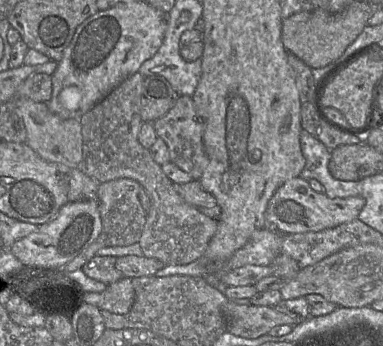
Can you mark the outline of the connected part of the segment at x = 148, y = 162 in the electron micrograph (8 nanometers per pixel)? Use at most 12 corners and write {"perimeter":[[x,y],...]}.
{"perimeter":[[143,78],[79,118],[79,169],[137,181],[138,242],[165,265],[203,257],[218,223],[183,200],[139,143]]}

